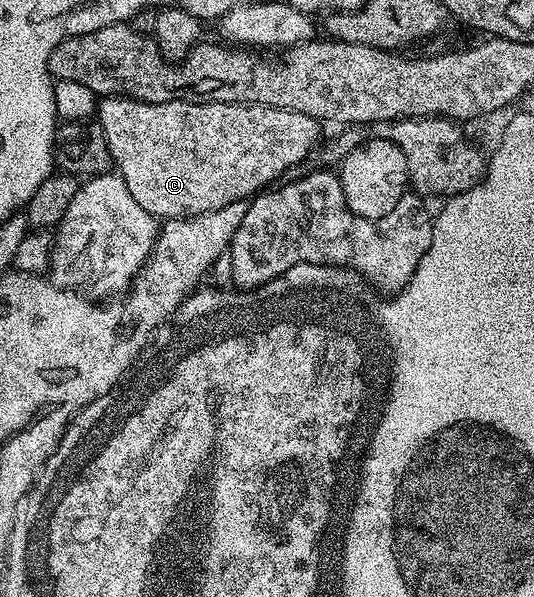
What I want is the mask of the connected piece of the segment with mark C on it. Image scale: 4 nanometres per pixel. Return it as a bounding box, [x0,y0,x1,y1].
[96,95,322,219]

